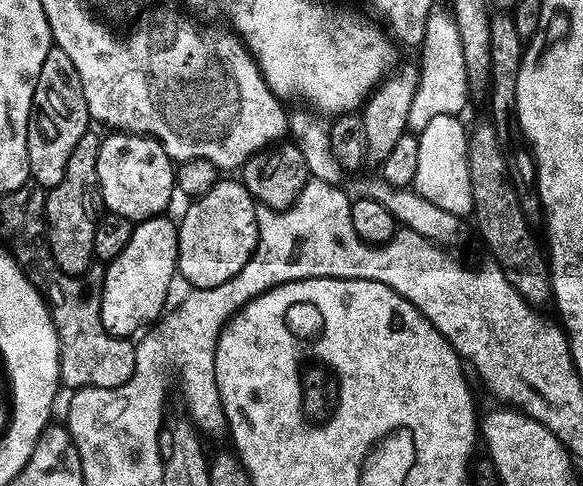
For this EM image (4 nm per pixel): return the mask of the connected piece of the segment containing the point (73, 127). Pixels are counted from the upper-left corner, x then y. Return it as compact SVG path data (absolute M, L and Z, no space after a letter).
M54 45L47 53L37 78L27 129L29 173L38 188L51 189L63 181L63 173L67 173L67 157L71 157L71 149L79 145L79 137L83 137L90 127L89 110L79 85L79 73L75 73L71 57Z

